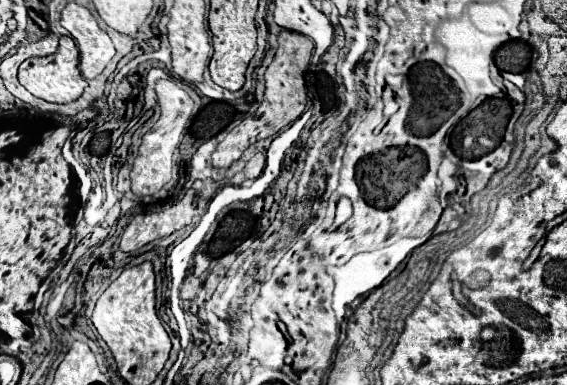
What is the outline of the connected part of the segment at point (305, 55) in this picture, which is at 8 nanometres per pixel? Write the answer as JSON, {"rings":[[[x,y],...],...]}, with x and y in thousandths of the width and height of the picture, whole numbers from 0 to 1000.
{"rings":[[[494,83],[490,94],[490,130],[473,171],[466,203],[469,203],[469,244],[466,260],[451,291],[451,301],[427,312],[402,353],[384,374],[384,384],[374,400],[374,431],[377,436],[402,436],[409,421],[416,421],[427,395],[444,379],[455,364],[466,364],[473,353],[487,353],[494,338],[508,332],[515,317],[529,306],[529,296],[540,281],[540,213],[536,213],[536,187],[547,166],[554,135],[554,114],[540,104],[540,94],[526,94],[526,83]]]}

